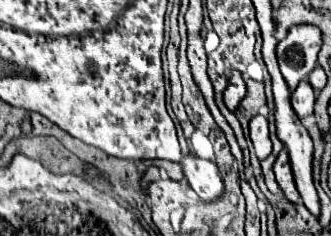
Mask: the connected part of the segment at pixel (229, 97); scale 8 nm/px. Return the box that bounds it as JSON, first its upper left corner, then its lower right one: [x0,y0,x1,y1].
[223,71,247,111]

